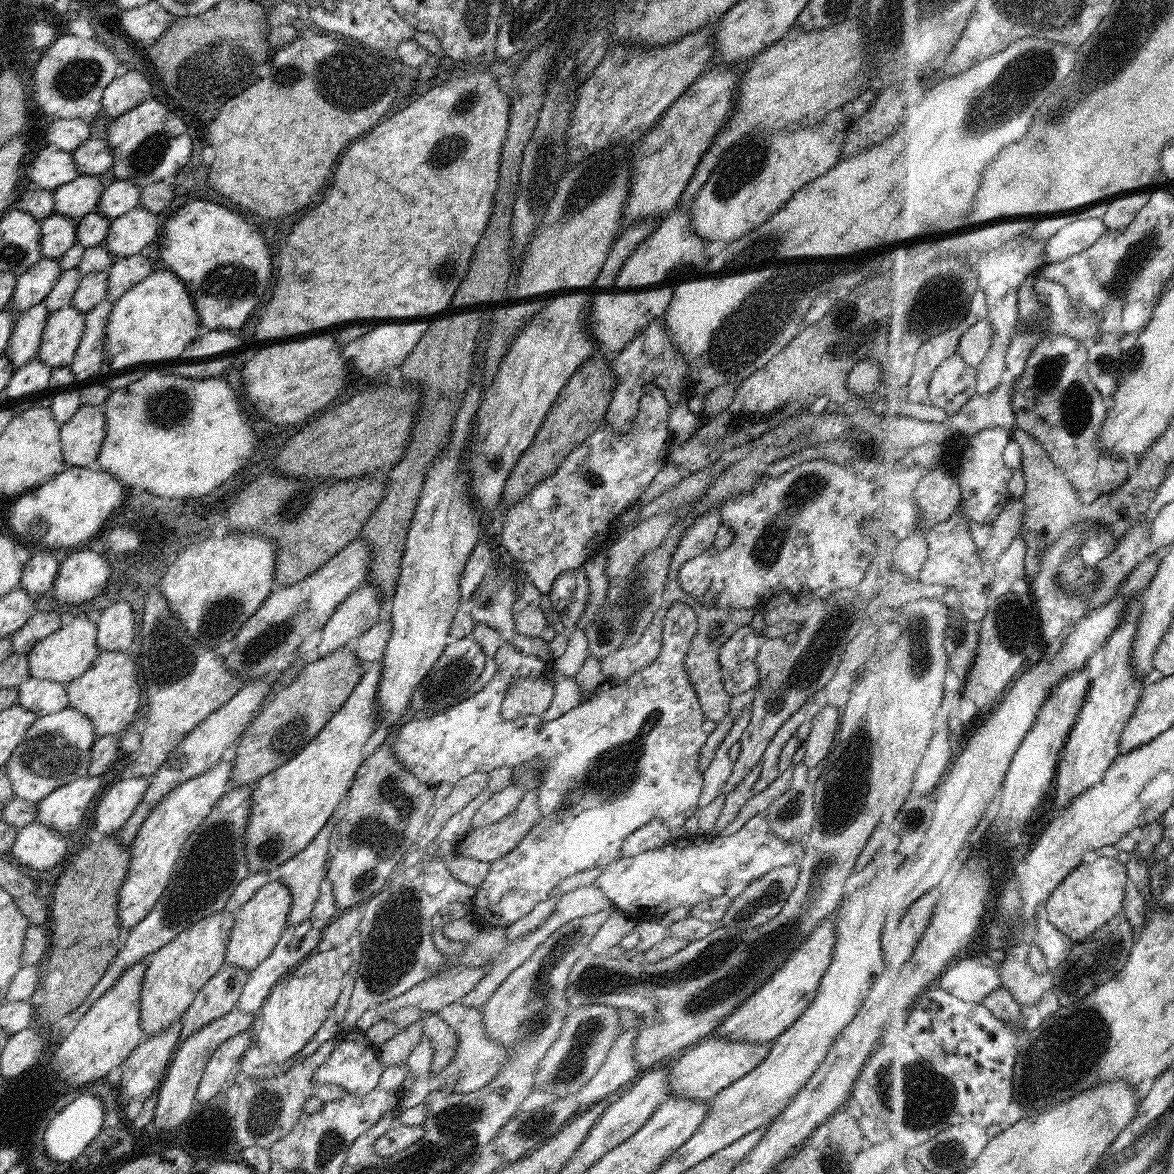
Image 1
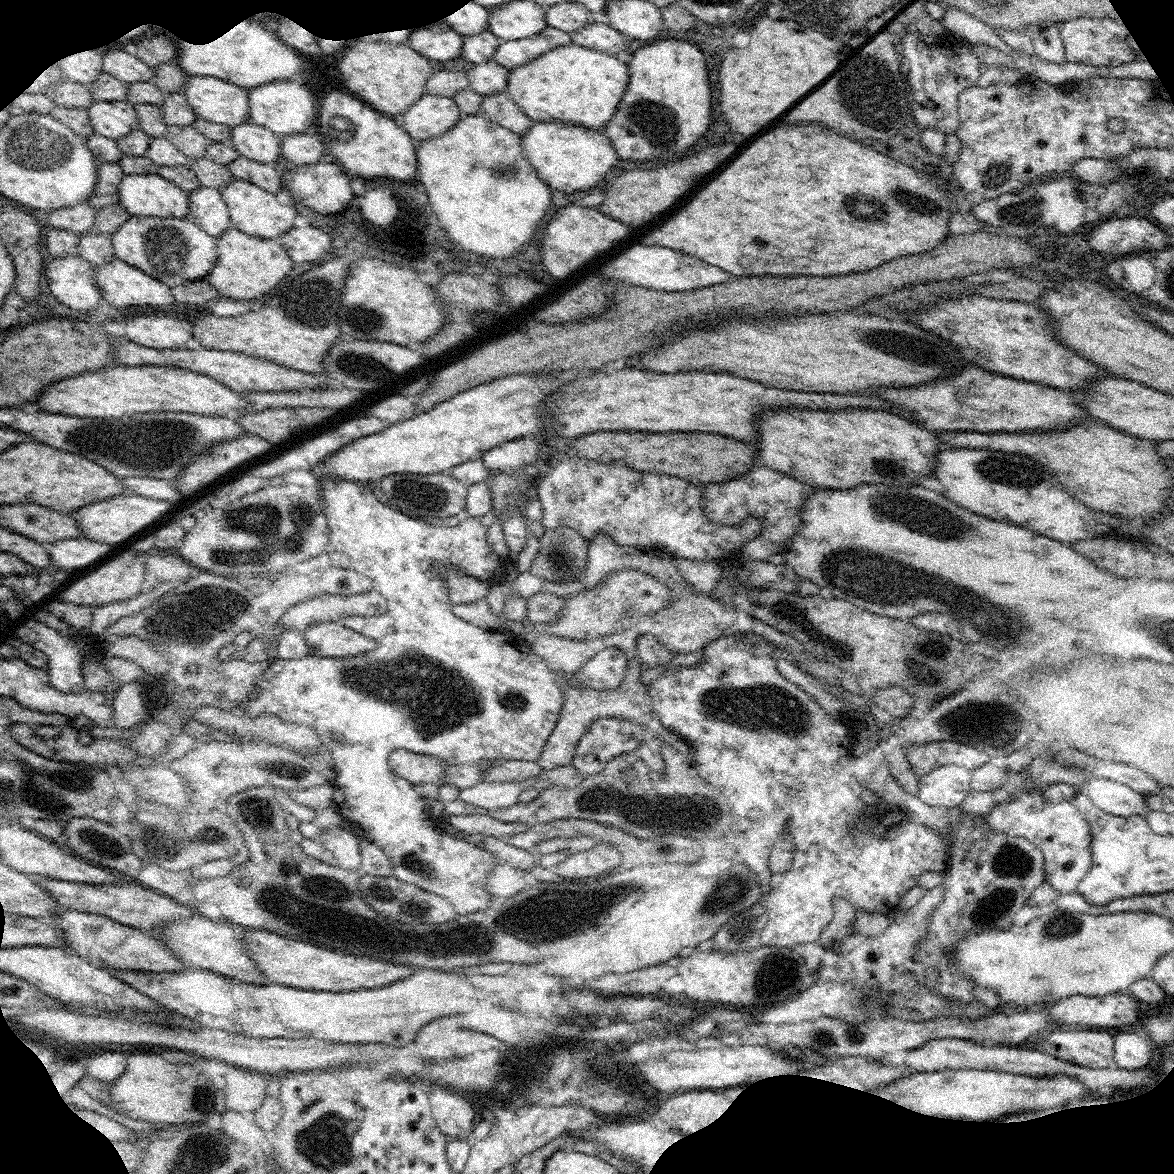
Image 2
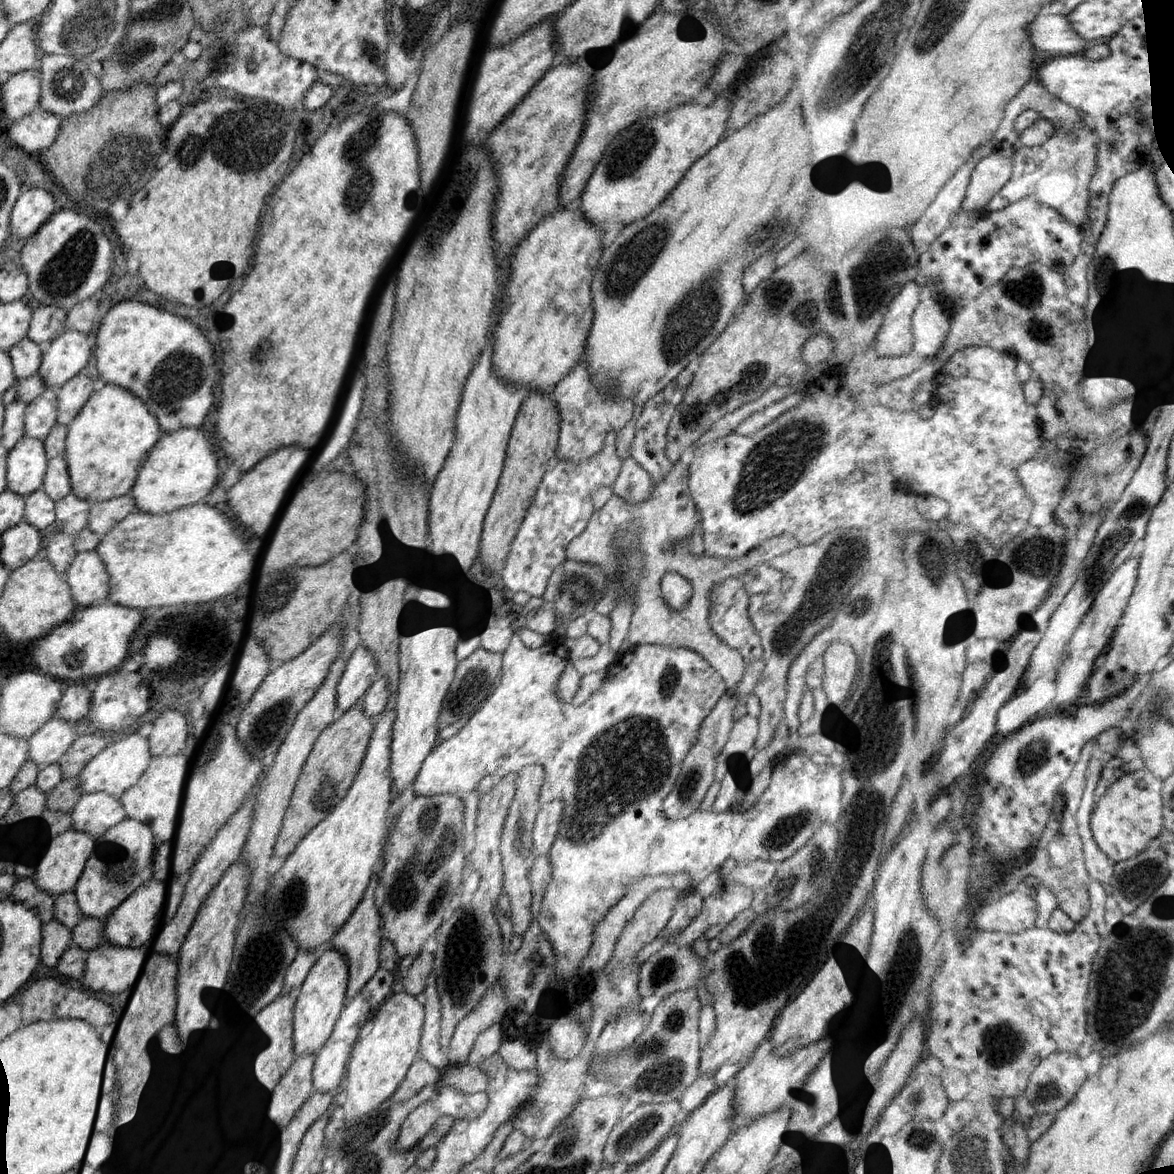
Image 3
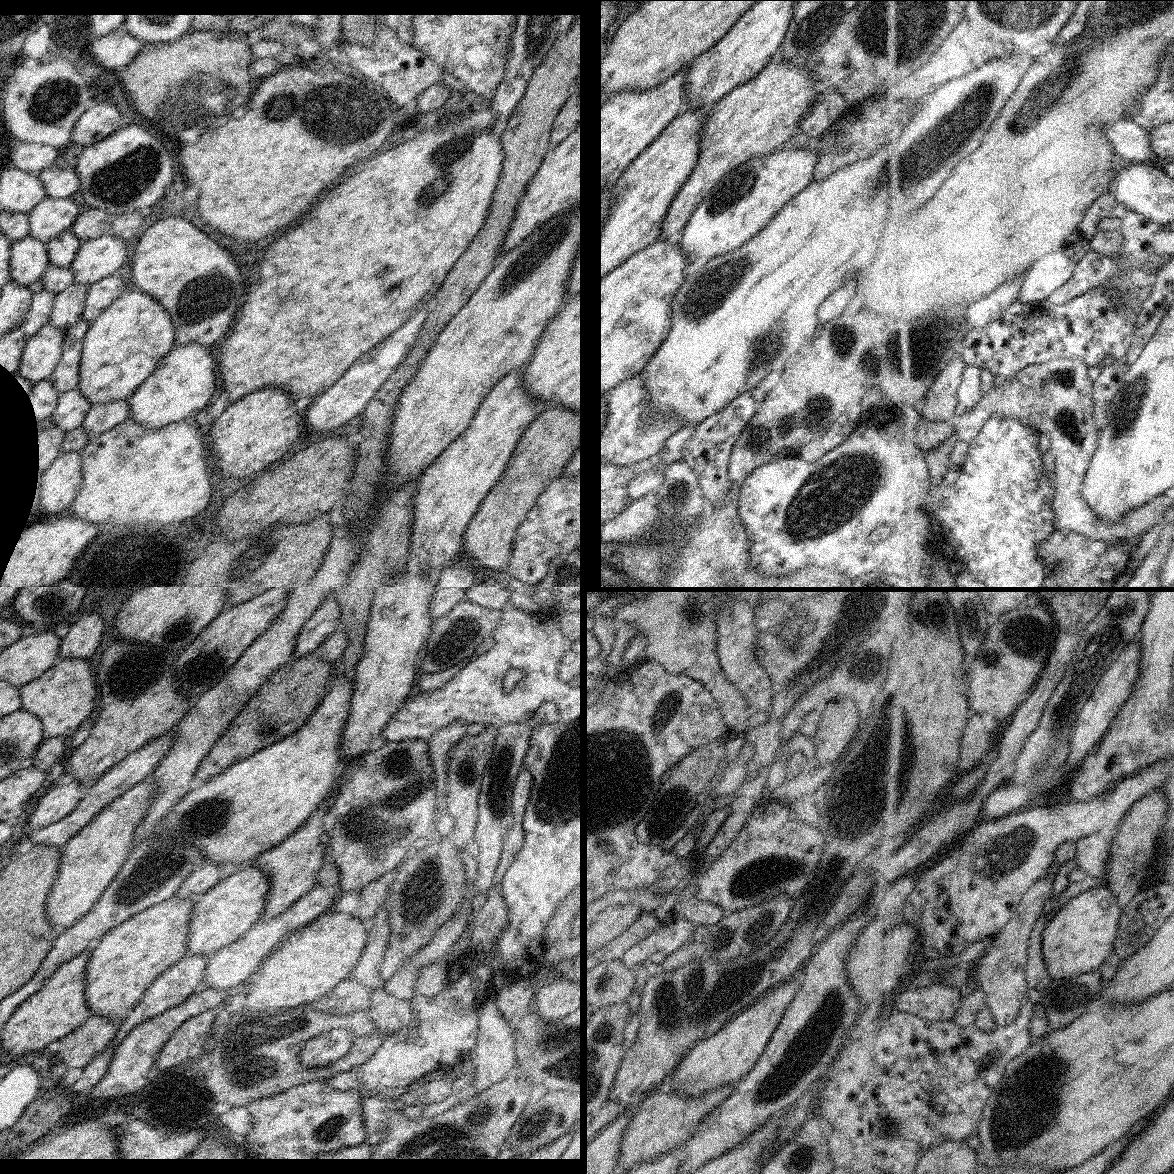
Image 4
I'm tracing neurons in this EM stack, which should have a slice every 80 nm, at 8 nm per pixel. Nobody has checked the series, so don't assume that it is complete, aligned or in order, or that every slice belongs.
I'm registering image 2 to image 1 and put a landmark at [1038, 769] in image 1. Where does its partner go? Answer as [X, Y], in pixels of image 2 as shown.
[661, 1079]

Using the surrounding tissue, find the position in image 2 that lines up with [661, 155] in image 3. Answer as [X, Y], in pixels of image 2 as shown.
[1012, 496]

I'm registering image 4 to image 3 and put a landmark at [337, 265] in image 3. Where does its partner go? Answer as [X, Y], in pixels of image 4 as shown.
[389, 237]

